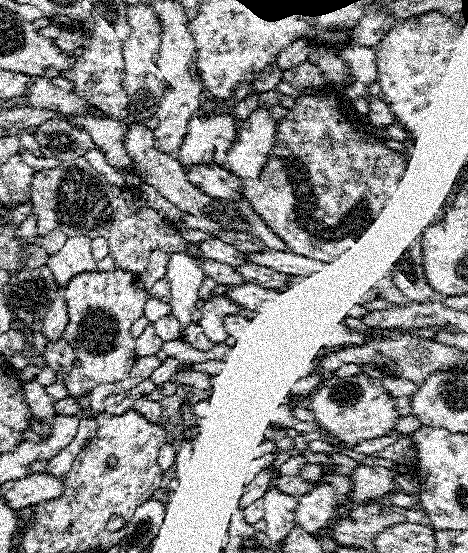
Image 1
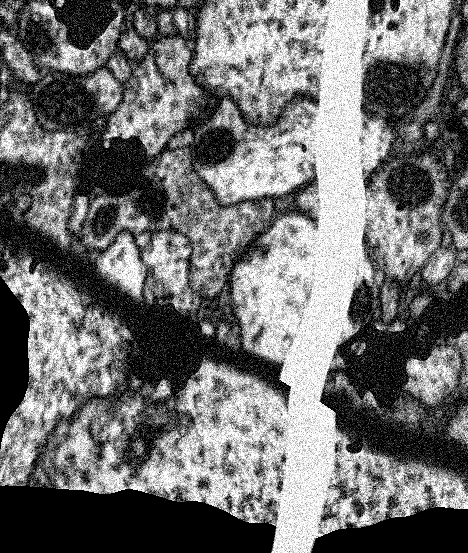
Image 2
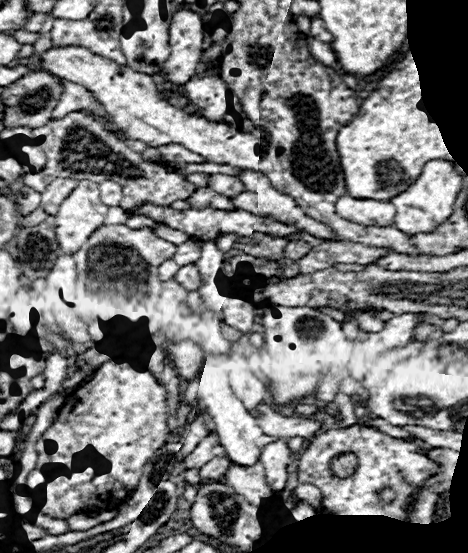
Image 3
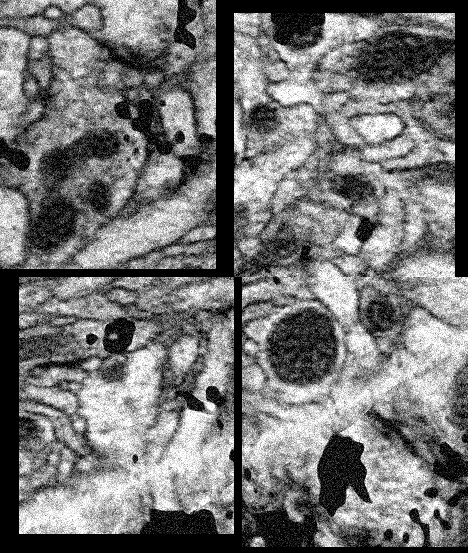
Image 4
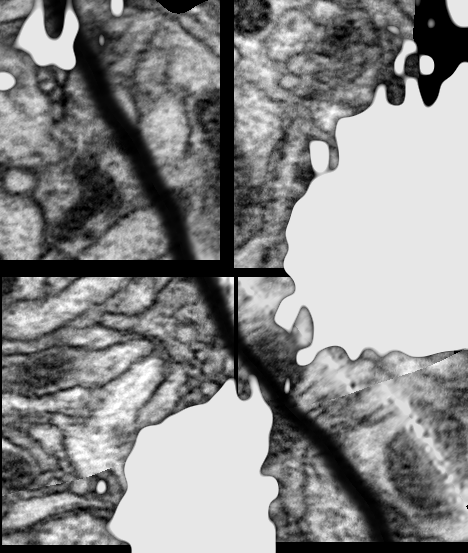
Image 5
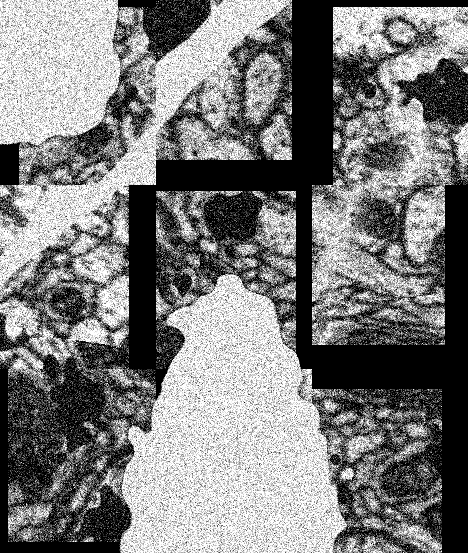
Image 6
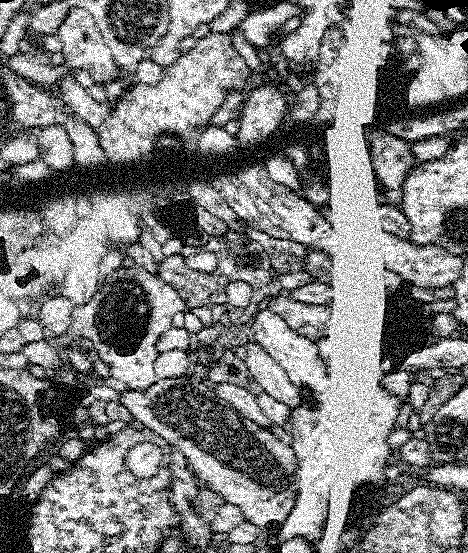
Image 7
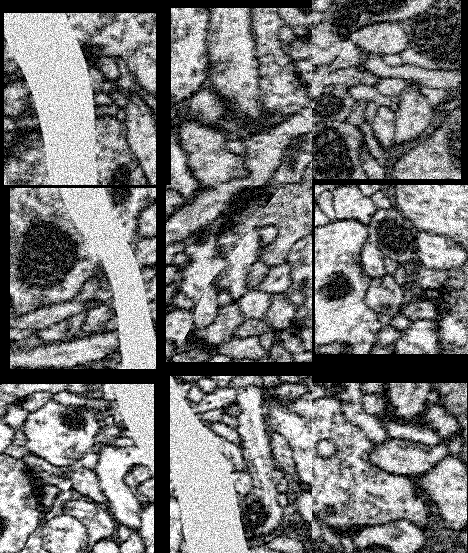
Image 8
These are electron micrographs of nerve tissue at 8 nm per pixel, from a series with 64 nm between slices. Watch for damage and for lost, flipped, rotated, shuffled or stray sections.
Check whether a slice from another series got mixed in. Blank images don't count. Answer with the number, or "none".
2

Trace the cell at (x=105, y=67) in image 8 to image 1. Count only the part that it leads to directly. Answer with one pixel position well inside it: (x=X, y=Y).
(x=296, y=54)

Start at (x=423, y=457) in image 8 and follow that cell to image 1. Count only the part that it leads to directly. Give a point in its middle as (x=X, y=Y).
(x=37, y=487)

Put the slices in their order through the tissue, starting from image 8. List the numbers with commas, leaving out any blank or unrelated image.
8, 1, 3, 4, 6, 5, 7

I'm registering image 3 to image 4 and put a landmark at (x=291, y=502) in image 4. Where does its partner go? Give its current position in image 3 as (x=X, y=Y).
(x=169, y=493)

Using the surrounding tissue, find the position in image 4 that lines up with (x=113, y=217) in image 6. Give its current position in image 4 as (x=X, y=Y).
(x=325, y=236)

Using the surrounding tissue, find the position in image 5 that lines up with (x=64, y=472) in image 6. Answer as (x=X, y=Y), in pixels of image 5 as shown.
(x=389, y=493)

